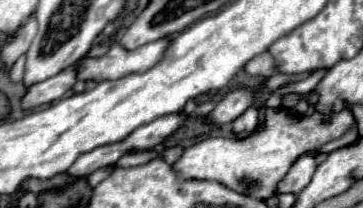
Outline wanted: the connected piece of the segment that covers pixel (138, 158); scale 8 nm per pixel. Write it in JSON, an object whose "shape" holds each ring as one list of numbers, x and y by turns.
{"shape":[[145,151,145,153,131,153,131,155,121,157,121,159,115,163,115,167,135,167,135,165,143,165,143,163,151,161,155,155,157,155,157,153,153,153,153,151]]}

